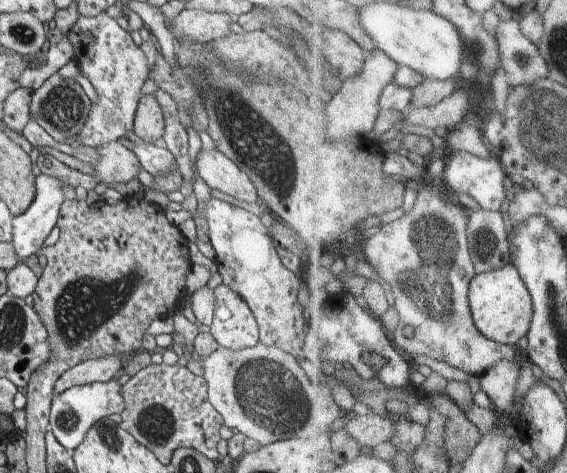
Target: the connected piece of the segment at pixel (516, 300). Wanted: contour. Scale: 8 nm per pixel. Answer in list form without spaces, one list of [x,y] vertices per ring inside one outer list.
[[[513,262],[506,268],[479,274],[471,288],[471,300],[477,325],[487,337],[518,346],[524,336],[529,336],[535,320],[535,296]]]

